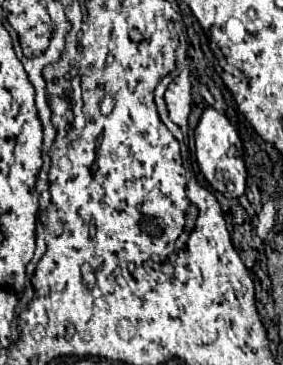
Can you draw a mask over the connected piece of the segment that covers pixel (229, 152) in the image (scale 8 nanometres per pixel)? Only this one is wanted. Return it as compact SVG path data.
M207 108L201 114L201 120L195 128L195 158L197 164L207 178L207 182L227 198L237 198L245 192L247 170L243 162L243 146L237 136L237 130L225 118L225 114L217 112L215 108Z

